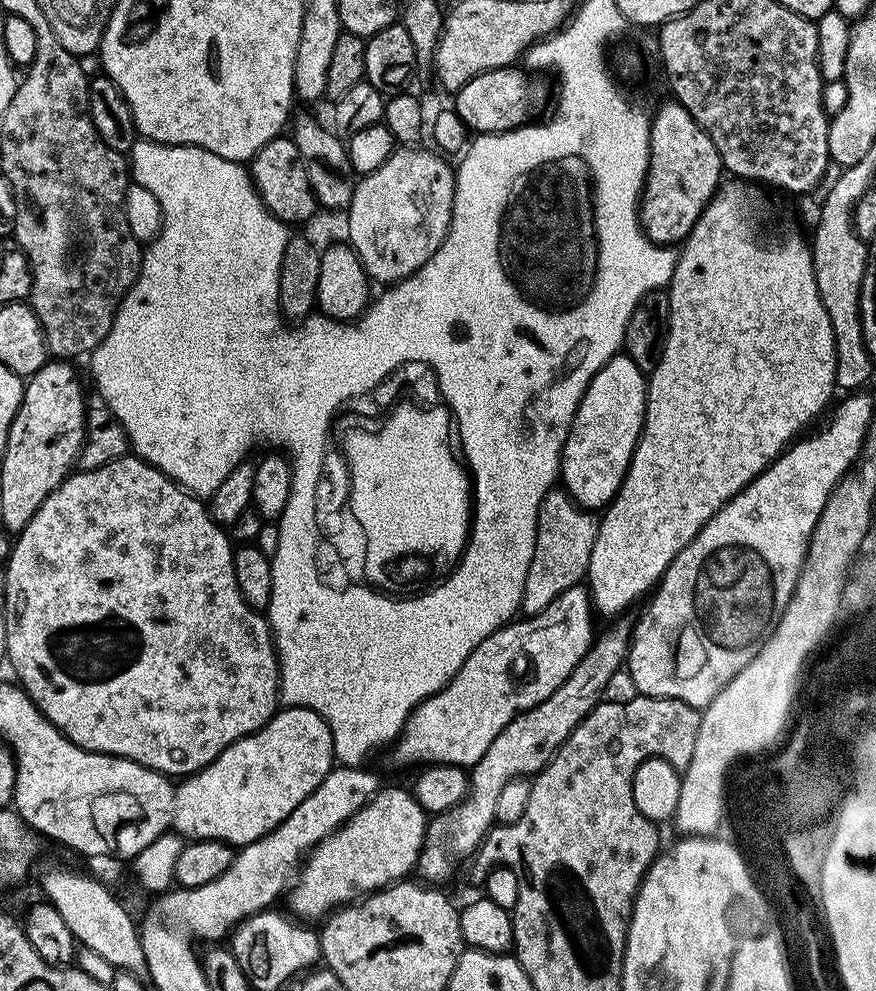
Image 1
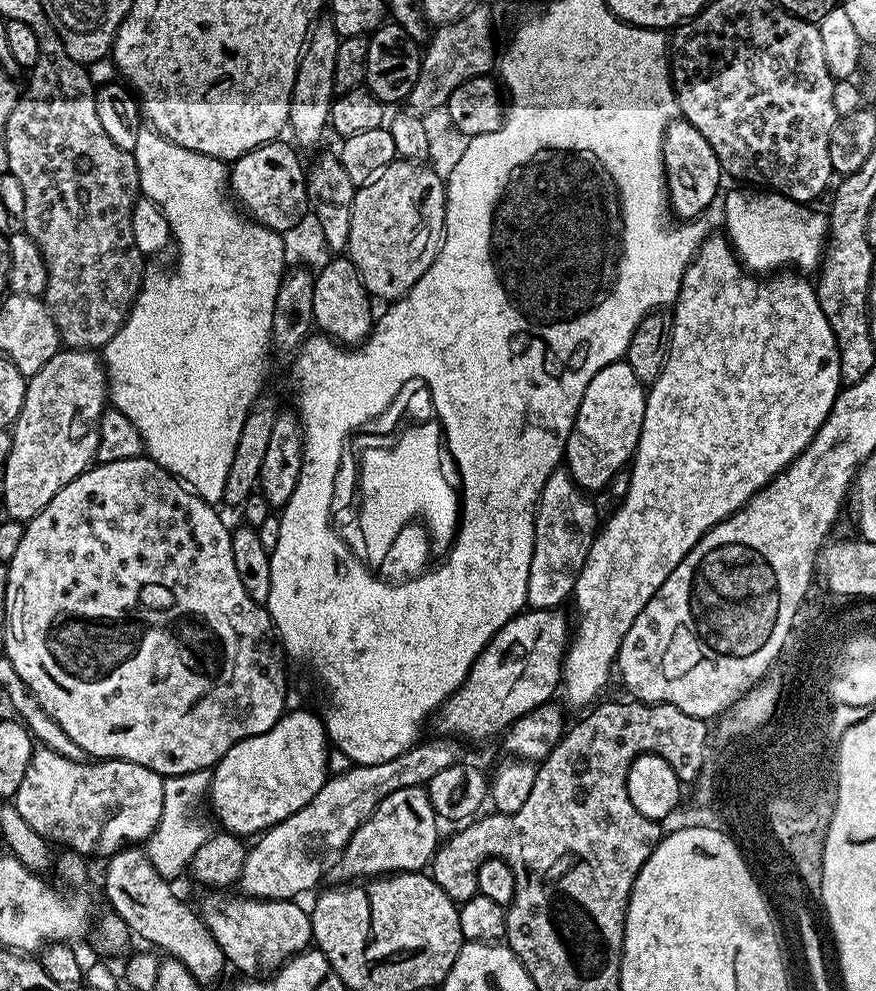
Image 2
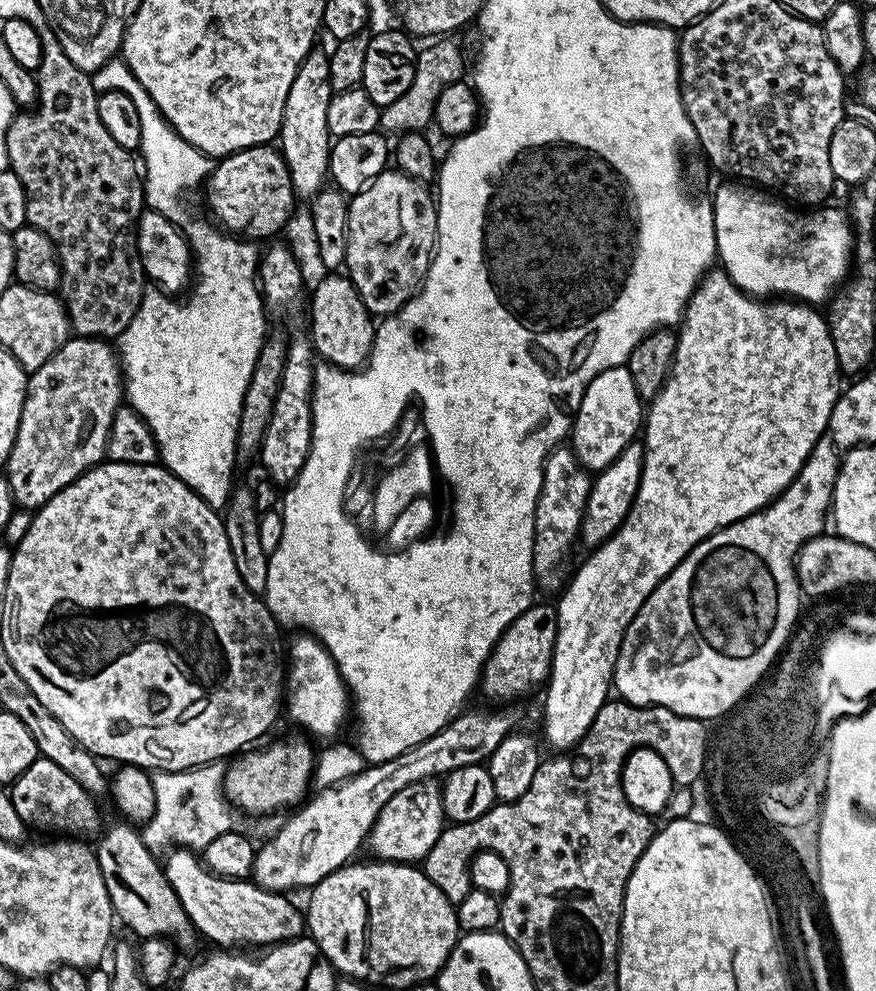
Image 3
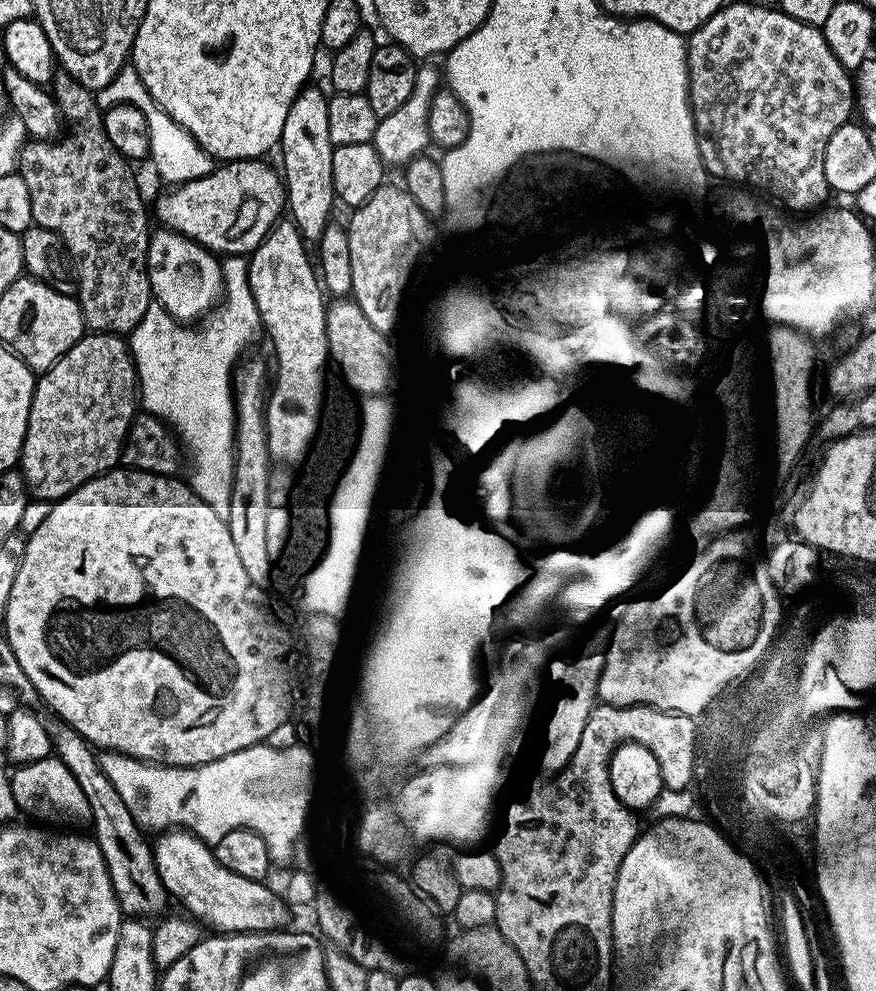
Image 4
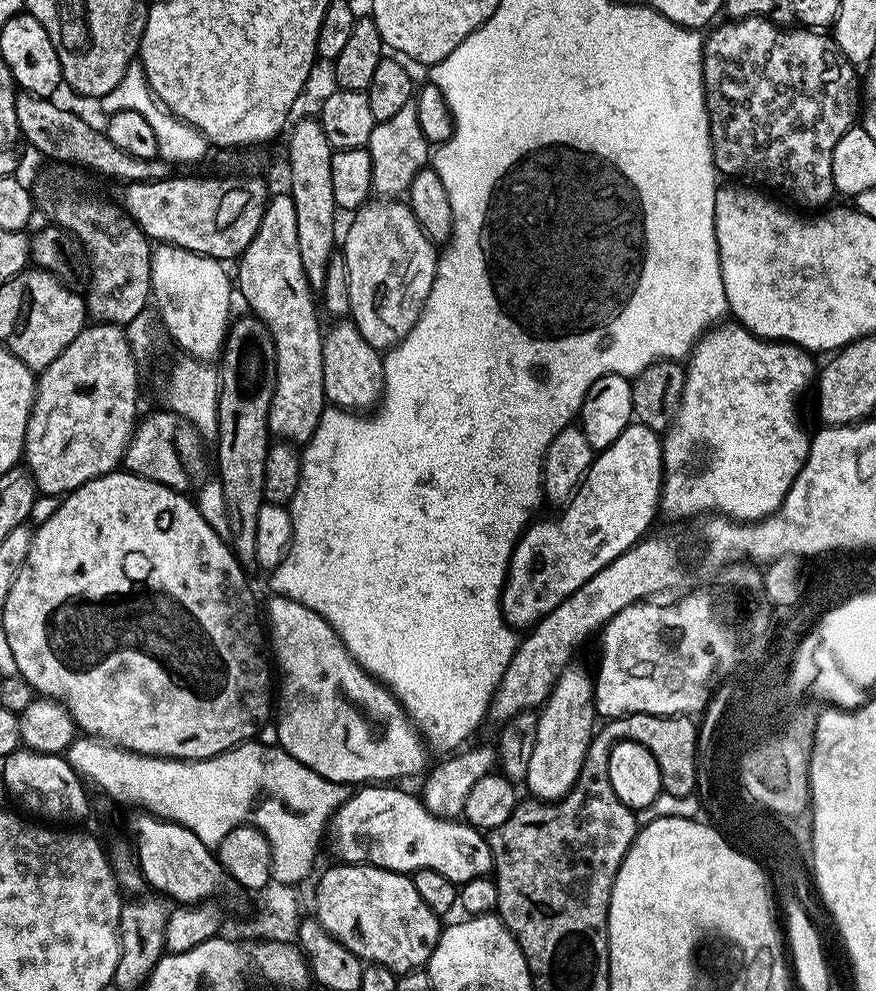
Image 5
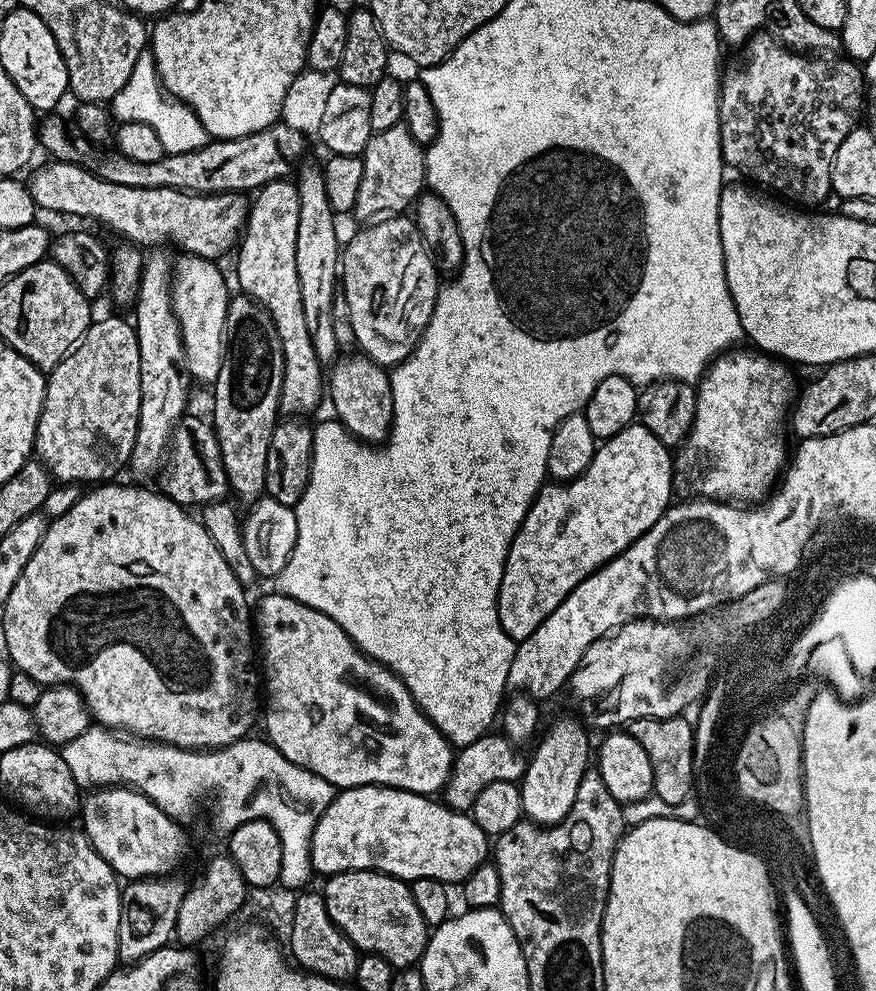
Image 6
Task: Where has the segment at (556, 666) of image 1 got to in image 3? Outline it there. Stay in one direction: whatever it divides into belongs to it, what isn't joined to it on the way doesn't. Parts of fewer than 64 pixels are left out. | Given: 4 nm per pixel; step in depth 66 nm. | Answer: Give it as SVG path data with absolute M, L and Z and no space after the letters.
M533 603L505 632L492 648L478 685L492 700L516 700L547 681L552 670L552 651L556 645L556 610L550 603Z

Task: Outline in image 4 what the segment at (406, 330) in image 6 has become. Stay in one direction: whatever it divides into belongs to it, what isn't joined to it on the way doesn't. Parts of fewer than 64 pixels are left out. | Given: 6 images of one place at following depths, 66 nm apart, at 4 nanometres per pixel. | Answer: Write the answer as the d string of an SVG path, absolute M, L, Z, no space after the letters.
M382 186L370 194L365 204L351 213L346 224L350 248L350 273L353 279L351 299L366 314L366 322L381 334L400 320L404 303L408 300L408 287L424 260L428 248L430 218L410 198L407 188Z

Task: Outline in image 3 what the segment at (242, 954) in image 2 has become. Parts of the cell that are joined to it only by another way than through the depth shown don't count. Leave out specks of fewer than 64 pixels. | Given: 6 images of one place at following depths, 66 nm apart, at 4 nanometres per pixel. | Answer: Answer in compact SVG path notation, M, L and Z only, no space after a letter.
M176 848L167 853L168 861L162 867L170 886L182 902L182 910L190 918L192 927L201 937L213 940L213 945L225 949L244 950L247 944L283 944L285 940L303 937L306 932L306 916L287 899L287 895L269 892L251 879L228 880L215 876L204 867L201 857L195 851Z

